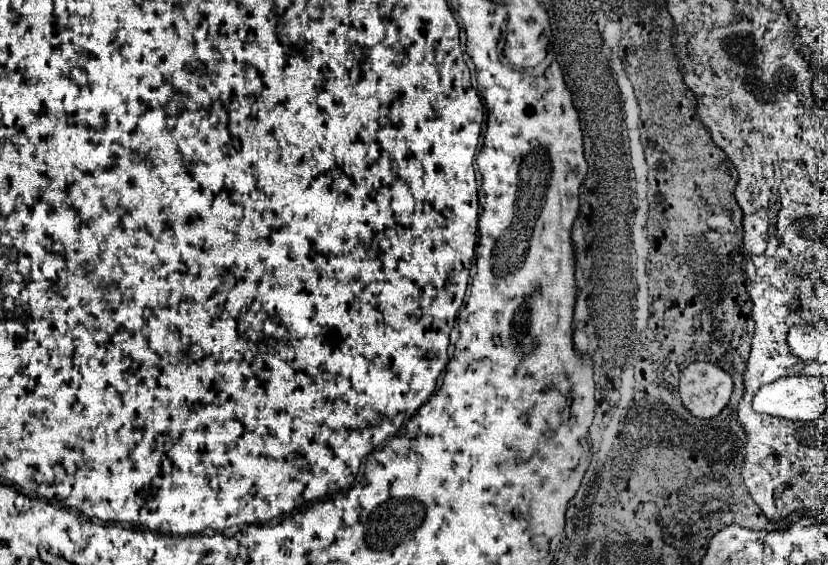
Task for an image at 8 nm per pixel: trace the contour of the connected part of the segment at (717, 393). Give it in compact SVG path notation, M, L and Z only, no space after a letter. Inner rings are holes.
M690 363L680 373L680 399L700 419L716 417L732 395L732 377L714 363Z

